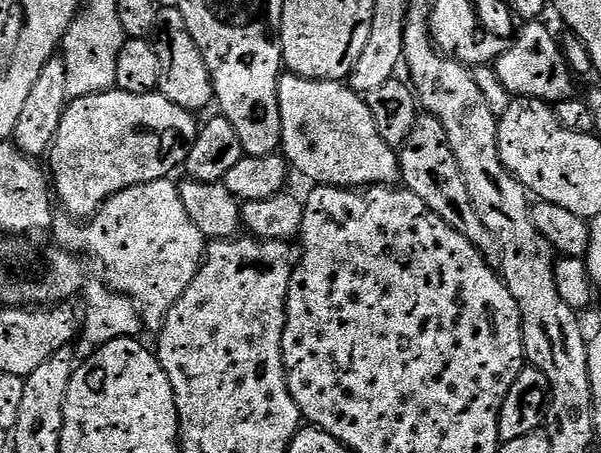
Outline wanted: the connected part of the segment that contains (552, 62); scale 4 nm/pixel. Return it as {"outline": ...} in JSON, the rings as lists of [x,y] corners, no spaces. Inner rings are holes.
{"outline":[[[527,22],[522,27],[519,37],[508,43],[507,49],[493,65],[497,78],[501,78],[501,86],[505,86],[512,97],[528,96],[531,100],[544,100],[552,106],[560,104],[562,100],[572,99],[576,95],[577,80],[556,34],[554,36],[543,22]]]}

